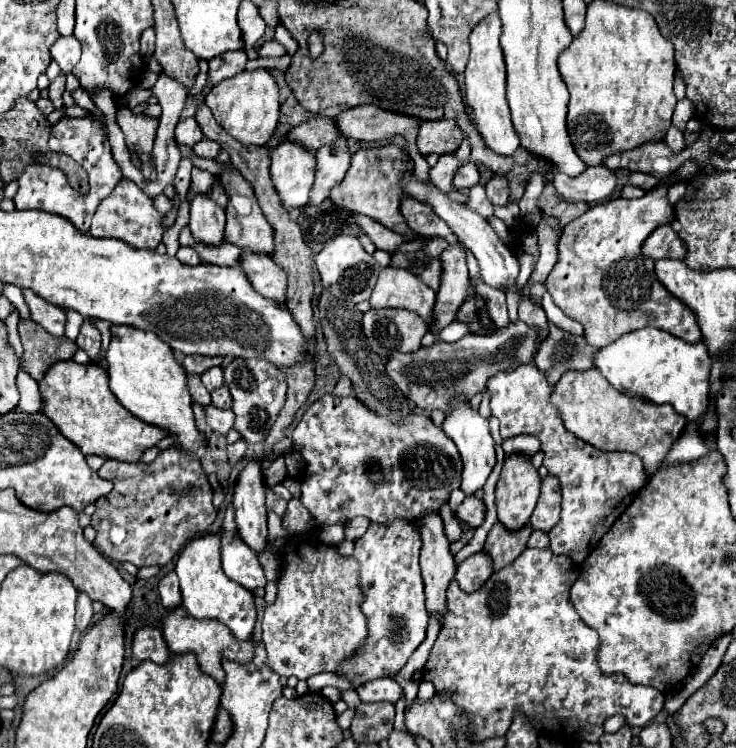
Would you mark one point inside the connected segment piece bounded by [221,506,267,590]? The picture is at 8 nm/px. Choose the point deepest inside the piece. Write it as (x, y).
(240, 564)

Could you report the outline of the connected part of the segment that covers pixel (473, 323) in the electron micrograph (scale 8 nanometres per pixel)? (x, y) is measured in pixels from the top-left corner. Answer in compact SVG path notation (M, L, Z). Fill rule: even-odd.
M471 282L469 294L463 302L463 306L457 312L457 320L469 326L471 334L493 334L497 328L493 326L493 320L489 316L489 312L485 310L485 300L475 292L475 286Z

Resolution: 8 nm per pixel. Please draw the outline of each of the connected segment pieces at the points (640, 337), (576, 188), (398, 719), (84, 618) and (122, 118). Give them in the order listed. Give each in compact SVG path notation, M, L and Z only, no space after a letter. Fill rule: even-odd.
M641 328L601 348L597 354L597 368L619 392L653 404L671 404L689 422L697 424L711 452L717 450L717 419L707 418L711 358L703 342L689 344L659 328Z
M599 166L587 168L587 172L577 178L555 174L553 184L565 200L583 200L589 204L597 204L611 198L617 186L617 176L607 166Z
M401 697L395 704L395 719L393 727L399 731L407 731L404 719L405 697Z
M79 592L77 598L77 630L83 634L87 630L87 626L91 624L93 618L93 608L91 608L91 598L83 592Z
M121 106L117 110L117 124L125 132L127 148L131 154L151 154L159 126L157 118L151 118L147 114L133 114L127 106Z

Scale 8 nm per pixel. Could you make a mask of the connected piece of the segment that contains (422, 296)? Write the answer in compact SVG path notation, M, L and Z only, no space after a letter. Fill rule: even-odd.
M391 266L383 268L377 286L369 298L369 304L371 308L413 310L429 324L429 332L433 332L439 338L439 332L431 328L435 292L427 288L417 276L411 276L411 272L407 270L391 268Z

